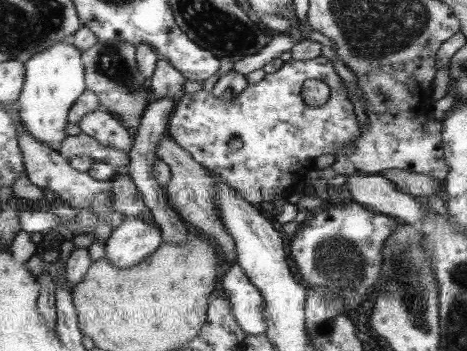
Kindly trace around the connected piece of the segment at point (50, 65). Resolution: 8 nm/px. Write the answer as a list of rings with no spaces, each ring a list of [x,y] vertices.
[[[71,40],[55,43],[40,51],[26,62],[26,80],[19,103],[19,120],[23,128],[38,141],[58,150],[67,139],[70,111],[87,90],[85,69],[81,61],[82,50]]]

